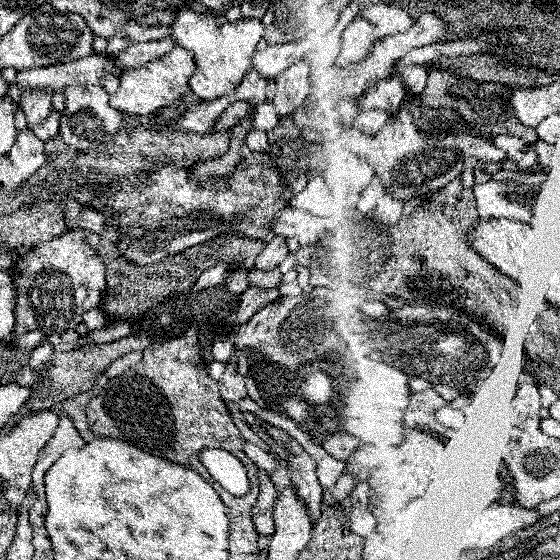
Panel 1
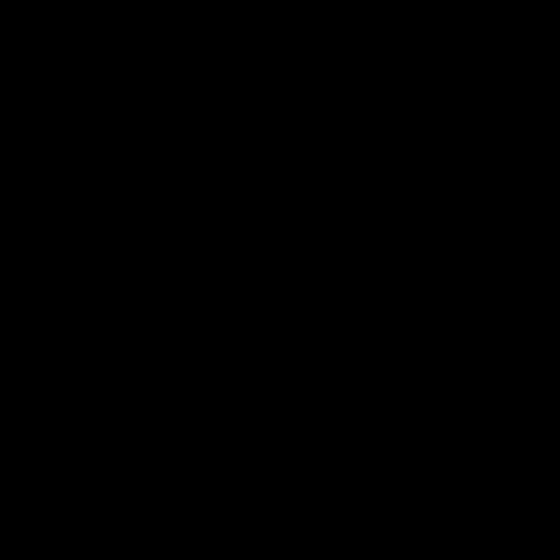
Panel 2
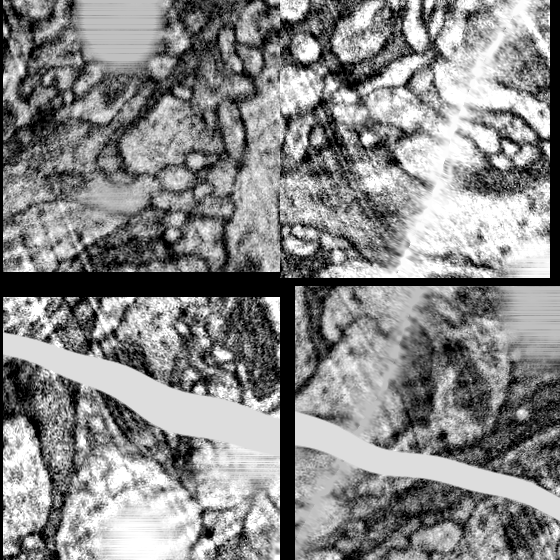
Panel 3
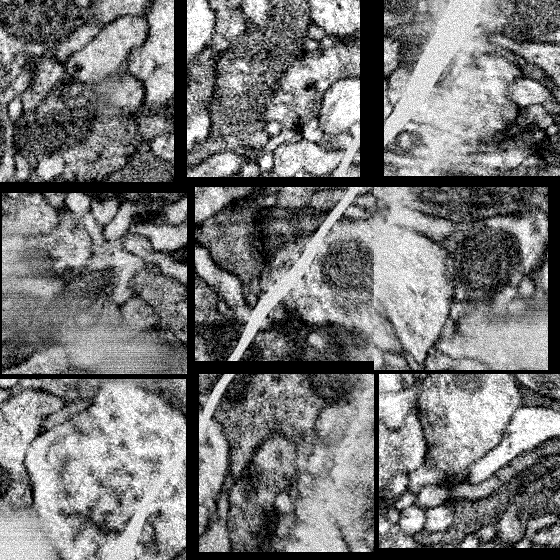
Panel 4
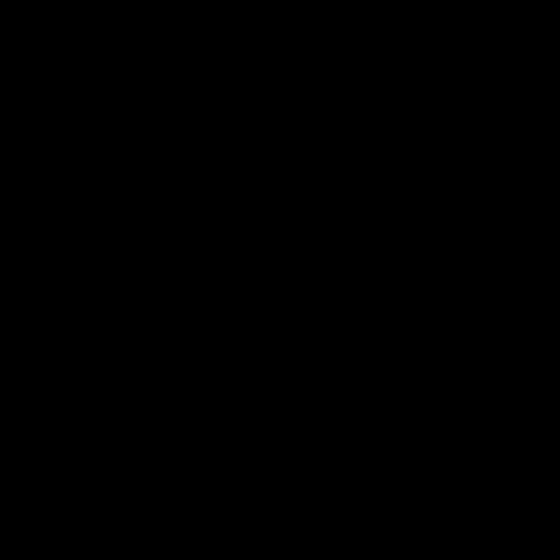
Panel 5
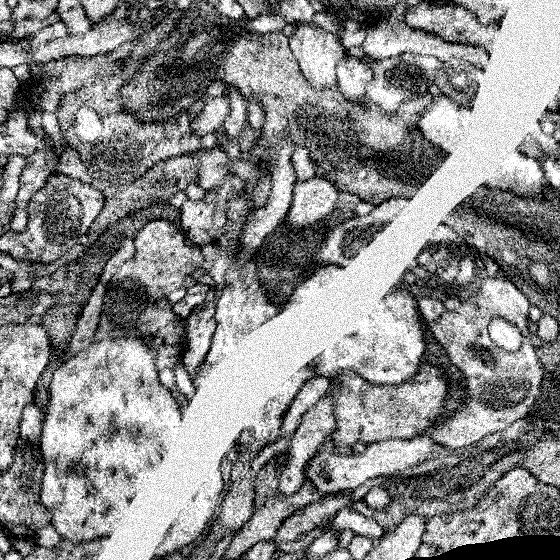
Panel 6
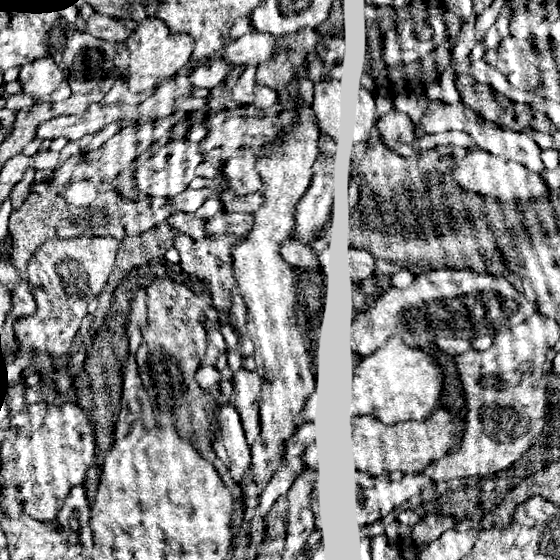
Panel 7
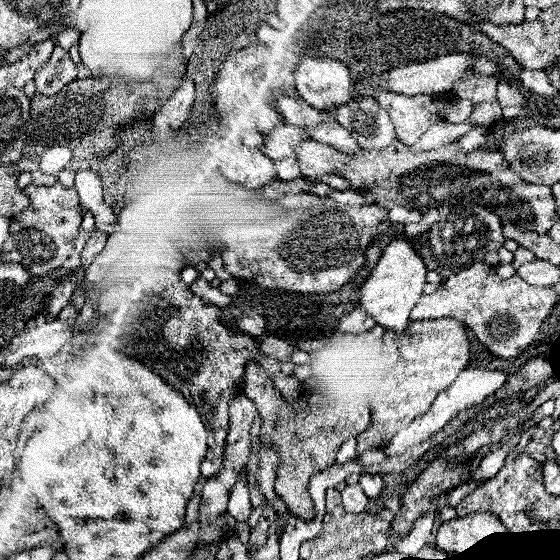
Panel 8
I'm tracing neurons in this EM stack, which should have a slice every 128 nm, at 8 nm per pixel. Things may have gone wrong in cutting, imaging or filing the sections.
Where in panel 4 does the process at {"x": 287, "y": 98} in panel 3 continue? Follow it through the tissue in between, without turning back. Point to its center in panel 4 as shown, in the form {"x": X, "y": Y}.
{"x": 345, "y": 104}

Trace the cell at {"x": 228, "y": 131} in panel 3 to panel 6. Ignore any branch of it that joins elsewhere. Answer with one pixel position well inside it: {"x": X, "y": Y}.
{"x": 238, "y": 115}

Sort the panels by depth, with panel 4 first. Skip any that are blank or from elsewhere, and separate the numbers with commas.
4, 8, 1, 6, 7, 3

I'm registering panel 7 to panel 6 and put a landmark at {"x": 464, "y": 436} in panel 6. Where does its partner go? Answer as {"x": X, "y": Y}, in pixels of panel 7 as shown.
{"x": 485, "y": 468}

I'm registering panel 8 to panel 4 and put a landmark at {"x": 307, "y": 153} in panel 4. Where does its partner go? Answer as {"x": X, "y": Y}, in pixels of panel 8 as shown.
{"x": 298, "y": 142}

